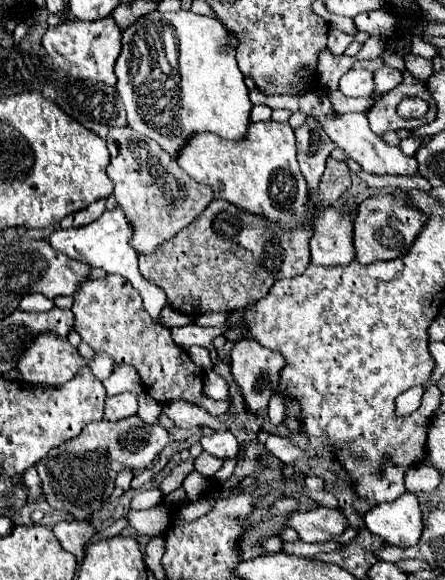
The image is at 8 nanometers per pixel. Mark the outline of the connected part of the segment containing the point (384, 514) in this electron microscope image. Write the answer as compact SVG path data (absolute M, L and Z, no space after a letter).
M403 493L393 503L381 503L365 515L365 527L395 547L411 547L421 539L423 513L413 493Z

